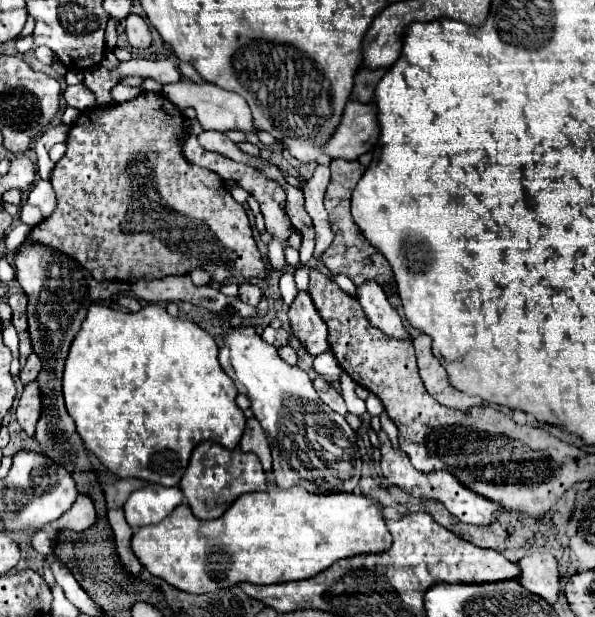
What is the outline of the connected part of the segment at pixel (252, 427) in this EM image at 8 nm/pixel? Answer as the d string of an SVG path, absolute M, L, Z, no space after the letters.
M248 418L246 432L240 440L240 450L242 452L254 452L260 458L260 464L266 474L272 472L272 458L270 458L270 446L266 440L266 434L256 418Z

